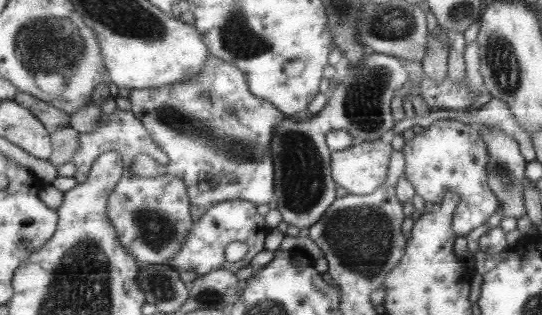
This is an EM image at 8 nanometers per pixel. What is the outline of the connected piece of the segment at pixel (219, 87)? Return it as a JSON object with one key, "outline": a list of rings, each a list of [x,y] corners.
{"outline":[[[211,53],[199,77],[170,86],[135,90],[130,101],[137,117],[145,122],[155,141],[170,155],[169,173],[187,181],[192,203],[199,209],[207,211],[217,204],[237,199],[257,205],[277,200],[274,137],[277,127],[288,115],[271,101],[254,94],[250,79],[241,67]]]}

